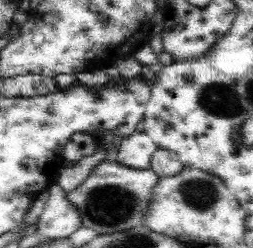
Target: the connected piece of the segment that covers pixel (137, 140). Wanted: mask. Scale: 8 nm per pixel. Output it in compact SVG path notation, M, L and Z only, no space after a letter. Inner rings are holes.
M135 131L131 137L121 140L117 162L132 169L149 169L151 156L157 149L149 135Z

